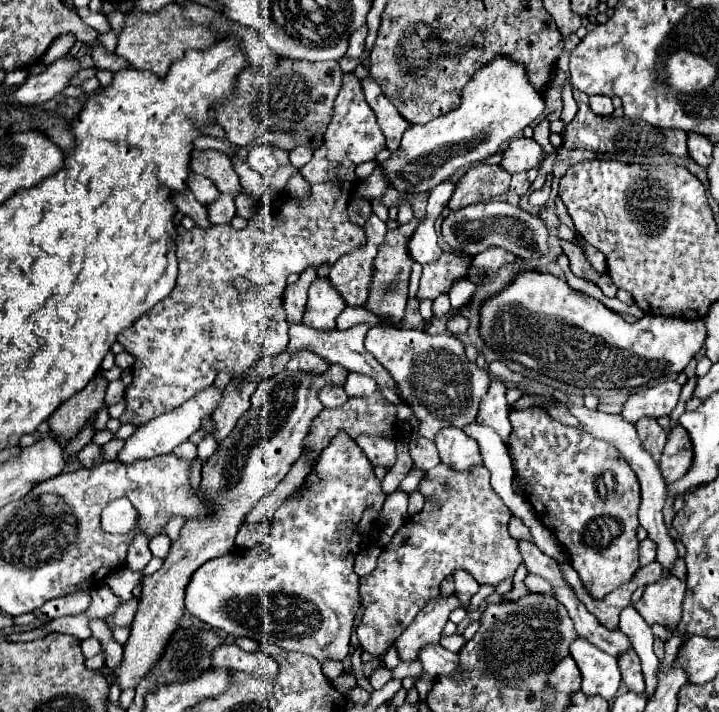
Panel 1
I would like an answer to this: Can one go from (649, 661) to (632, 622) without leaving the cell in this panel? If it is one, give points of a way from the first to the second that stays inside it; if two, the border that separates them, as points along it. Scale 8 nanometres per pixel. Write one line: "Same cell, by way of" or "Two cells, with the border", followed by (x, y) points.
Same cell, by way of (643, 642)

